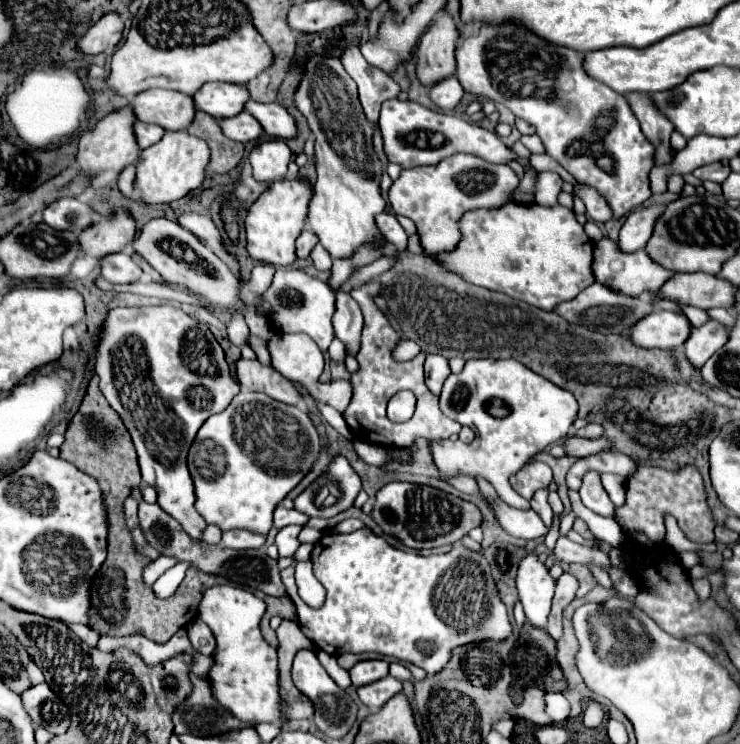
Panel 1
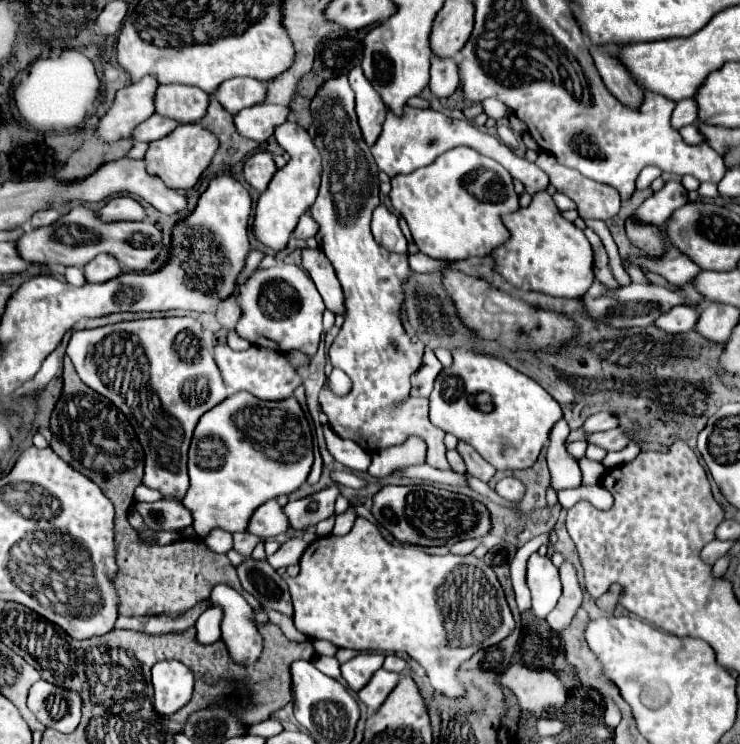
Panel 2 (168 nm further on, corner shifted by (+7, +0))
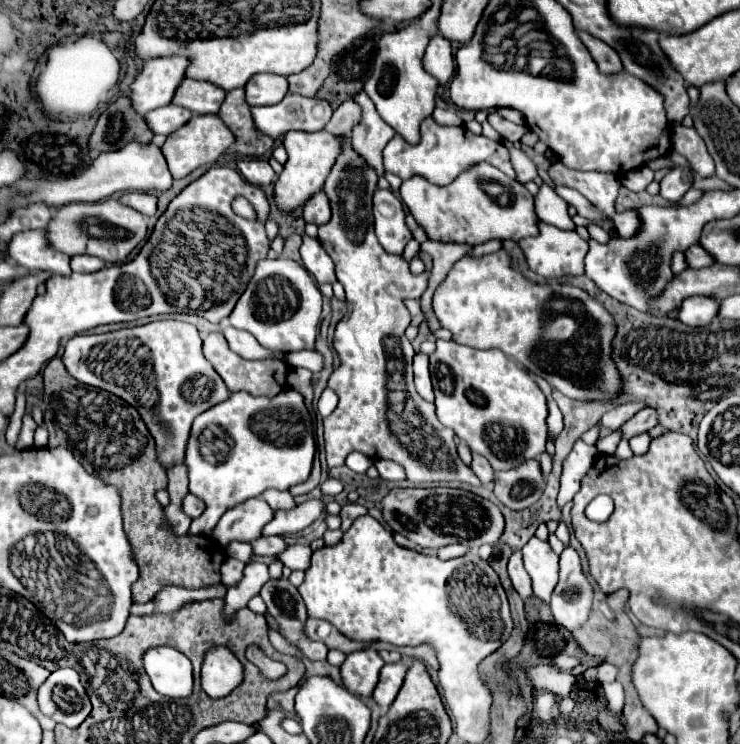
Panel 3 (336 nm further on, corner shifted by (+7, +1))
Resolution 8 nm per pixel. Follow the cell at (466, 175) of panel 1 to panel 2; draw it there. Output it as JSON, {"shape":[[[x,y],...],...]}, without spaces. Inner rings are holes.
{"shape":[[[457,147],[443,153],[433,165],[421,167],[409,175],[397,175],[391,179],[391,205],[397,209],[411,229],[411,235],[421,253],[435,259],[469,259],[489,255],[495,247],[503,245],[509,239],[509,231],[503,225],[501,215],[513,213],[519,209],[519,195],[513,189],[513,179],[507,169],[503,169],[497,161],[483,157],[475,149]]]}

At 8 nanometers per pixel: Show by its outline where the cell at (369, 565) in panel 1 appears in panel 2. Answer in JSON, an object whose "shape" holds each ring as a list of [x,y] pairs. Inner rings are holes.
{"shape":[[[357,517],[355,521],[355,527],[343,535],[343,537],[335,537],[335,535],[329,535],[329,537],[319,537],[315,543],[311,543],[303,557],[301,557],[301,573],[293,579],[293,577],[285,577],[287,585],[289,585],[289,591],[291,591],[291,599],[293,599],[293,607],[295,607],[295,615],[293,615],[293,621],[295,621],[295,627],[305,633],[307,637],[311,639],[325,639],[325,641],[331,641],[339,647],[349,647],[349,649],[377,649],[377,651],[405,651],[407,655],[411,655],[417,663],[421,663],[427,671],[427,677],[433,685],[433,689],[437,693],[441,693],[443,697],[449,697],[449,699],[463,699],[465,697],[465,687],[459,683],[457,679],[457,671],[459,667],[471,659],[479,649],[487,649],[491,645],[497,645],[499,641],[503,641],[513,629],[515,629],[515,621],[513,621],[513,615],[509,611],[509,605],[505,601],[505,593],[503,593],[503,587],[499,585],[493,569],[489,565],[485,565],[483,559],[477,559],[475,555],[443,555],[443,557],[435,557],[435,555],[427,555],[419,549],[415,549],[413,545],[391,545],[383,539],[381,531],[377,529],[377,525],[373,525],[371,521],[367,521],[365,517]]]}

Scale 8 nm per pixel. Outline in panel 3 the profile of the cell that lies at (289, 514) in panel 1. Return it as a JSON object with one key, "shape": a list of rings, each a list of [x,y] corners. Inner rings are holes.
{"shape":[[[245,500],[243,504],[223,514],[223,518],[213,530],[213,538],[221,546],[227,546],[227,542],[231,540],[251,542],[263,534],[263,528],[265,524],[269,524],[269,520],[273,520],[273,514],[275,512],[269,508],[269,504],[265,504],[265,500]]]}

